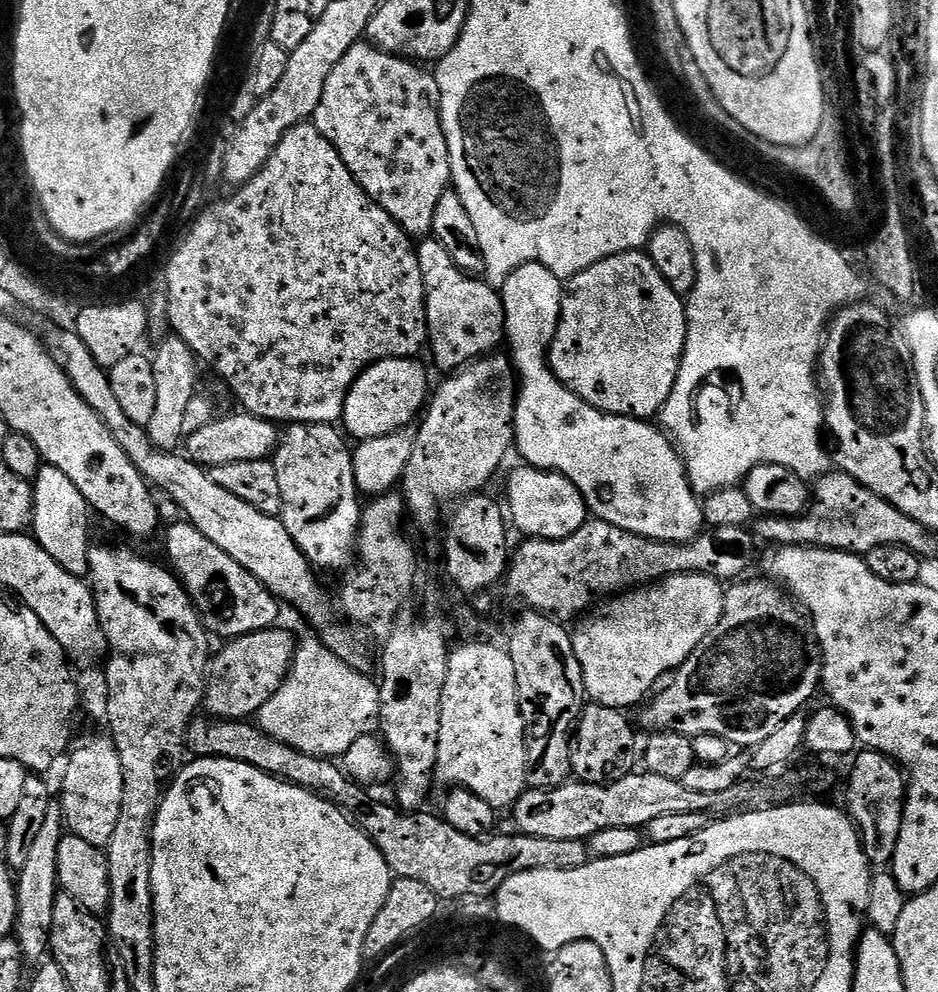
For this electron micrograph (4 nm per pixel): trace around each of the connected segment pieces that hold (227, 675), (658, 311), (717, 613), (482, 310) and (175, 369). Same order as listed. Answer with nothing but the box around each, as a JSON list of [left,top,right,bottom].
[[203,626,298,720],[548,250,688,420],[572,572,724,710],[416,238,506,370],[147,342,198,453]]

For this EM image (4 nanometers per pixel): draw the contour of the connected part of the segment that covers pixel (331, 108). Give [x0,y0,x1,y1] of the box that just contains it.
[314,42,452,238]

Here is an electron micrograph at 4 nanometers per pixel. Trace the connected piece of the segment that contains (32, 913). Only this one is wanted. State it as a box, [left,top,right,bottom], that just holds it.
[14,802,66,962]

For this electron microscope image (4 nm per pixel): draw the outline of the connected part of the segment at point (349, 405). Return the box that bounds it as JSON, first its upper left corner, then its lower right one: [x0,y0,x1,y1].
[342,358,430,442]

